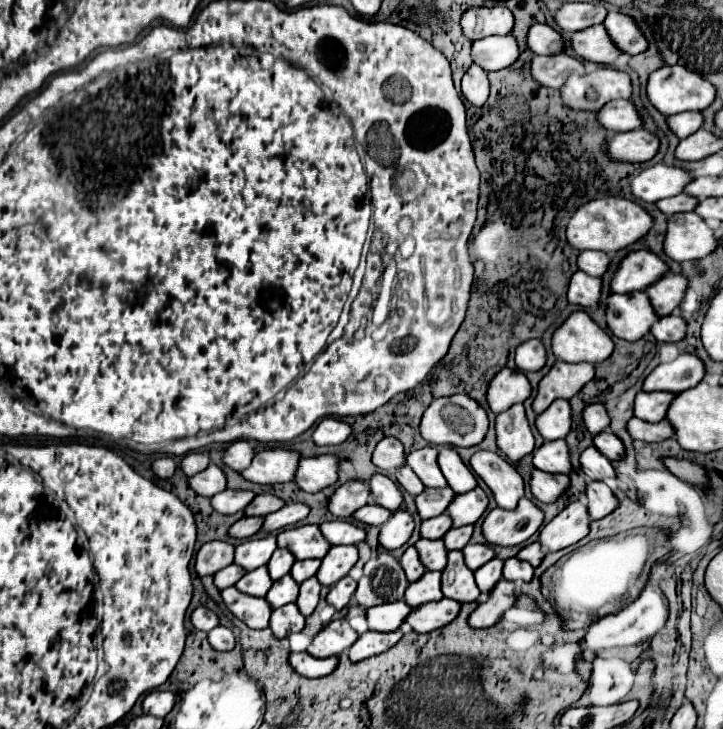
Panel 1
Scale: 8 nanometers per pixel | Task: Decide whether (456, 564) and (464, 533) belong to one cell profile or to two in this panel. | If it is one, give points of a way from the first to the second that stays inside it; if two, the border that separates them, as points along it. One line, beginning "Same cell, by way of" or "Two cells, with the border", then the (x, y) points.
Two cells, with the border (447, 552), (453, 550), (461, 551)

